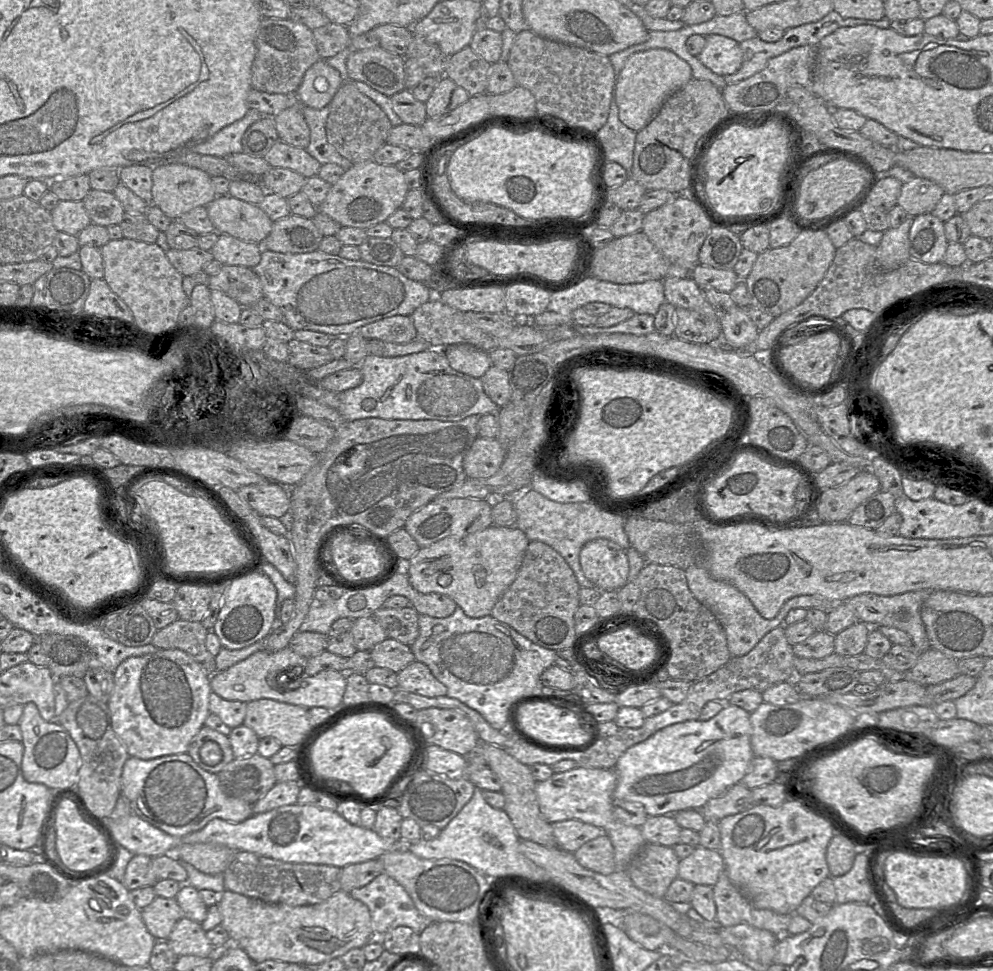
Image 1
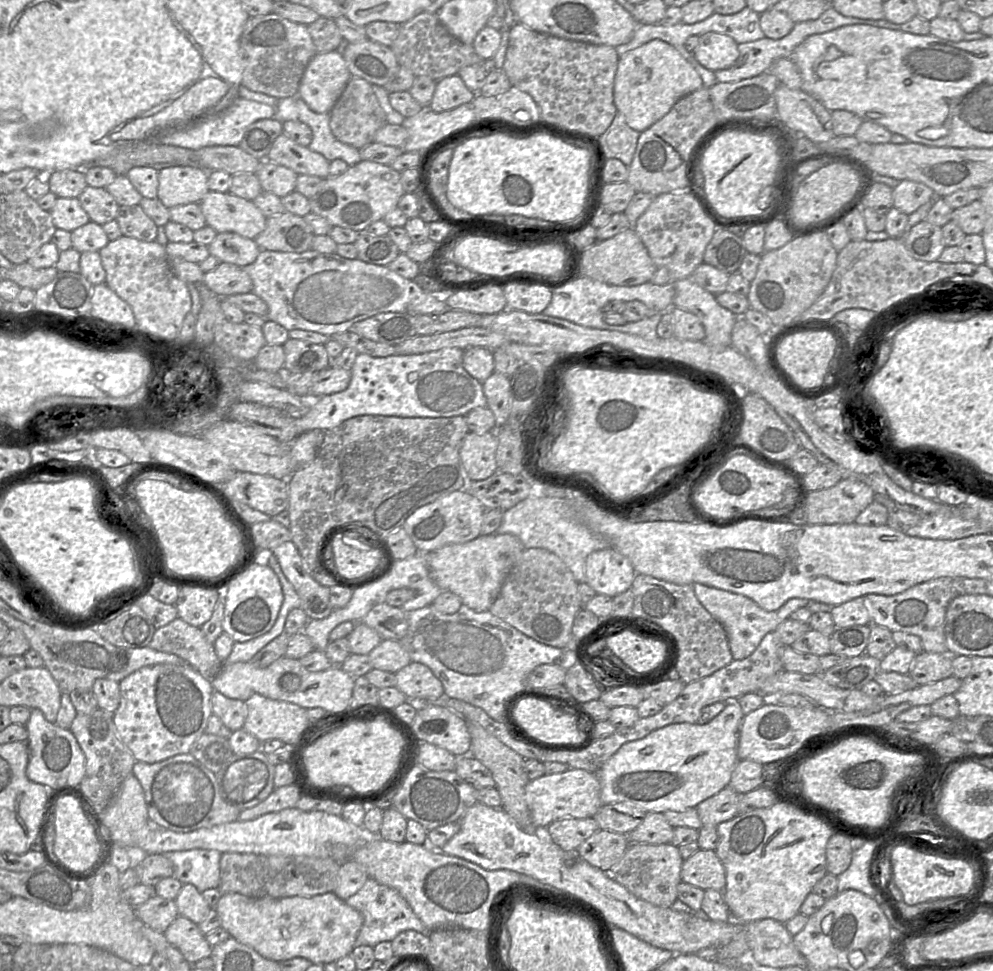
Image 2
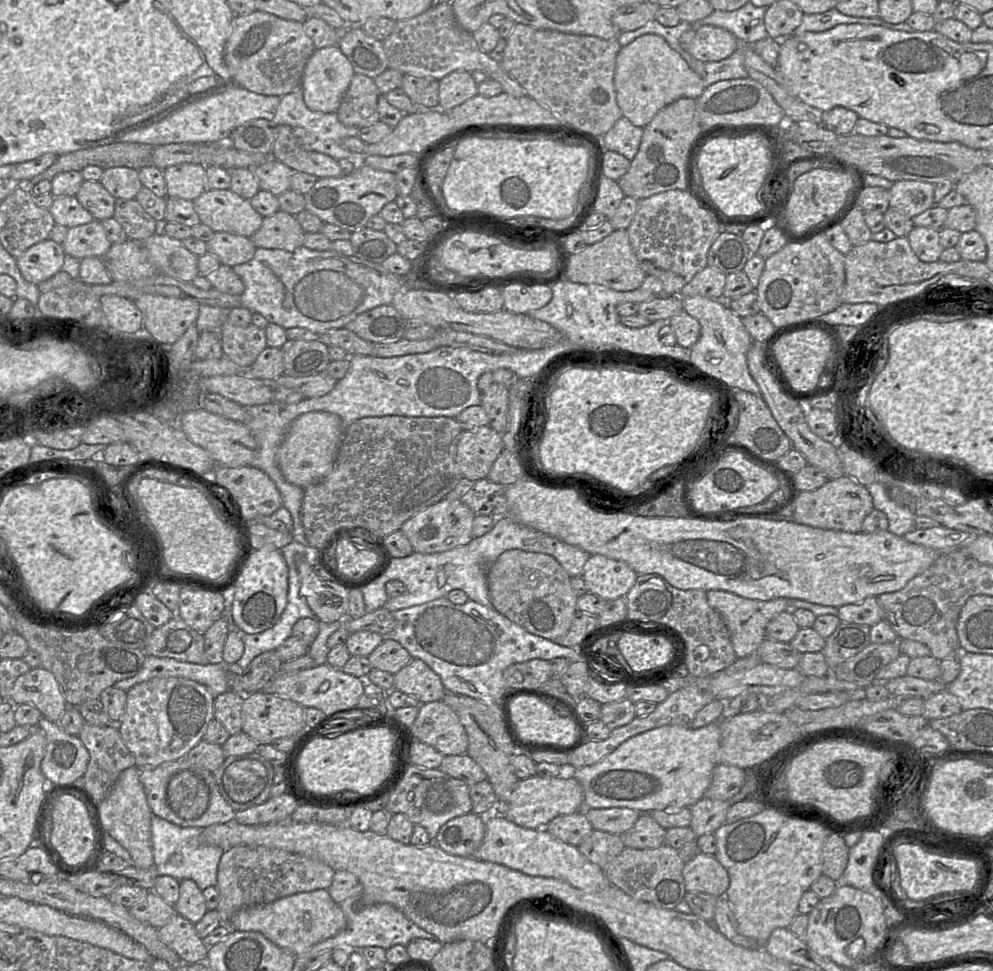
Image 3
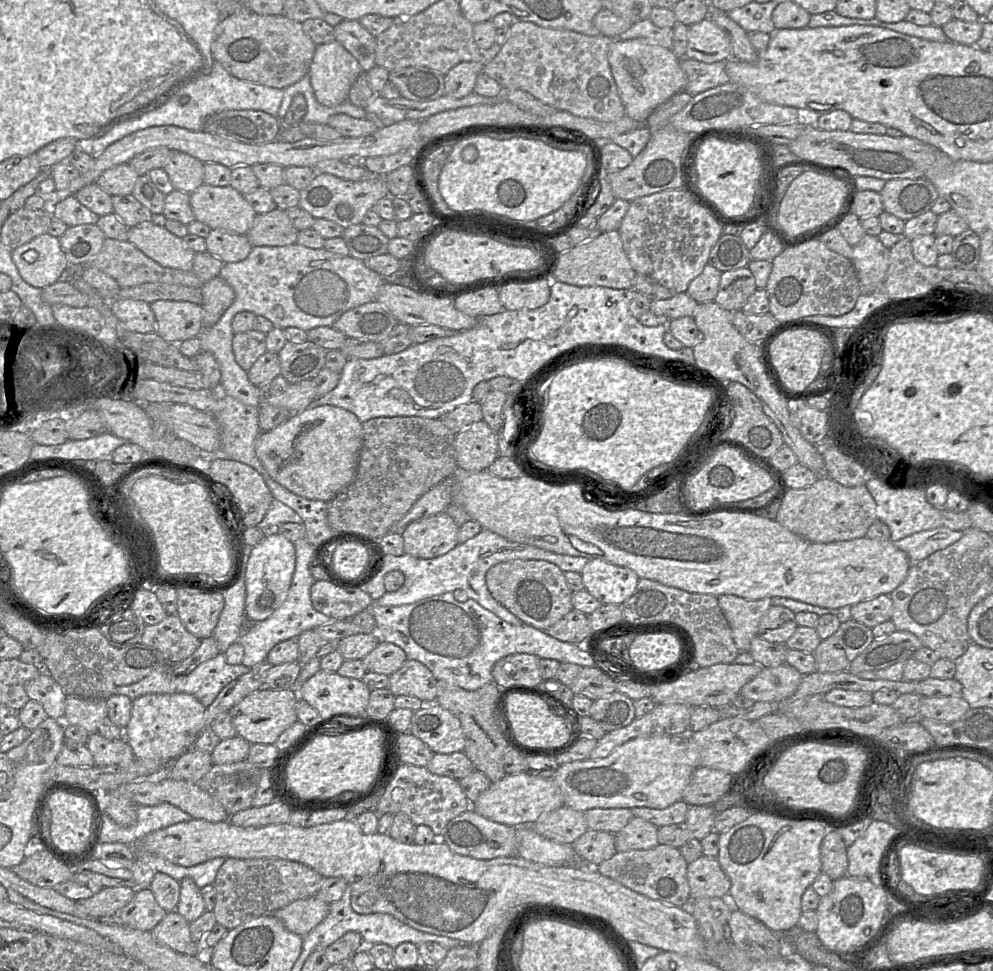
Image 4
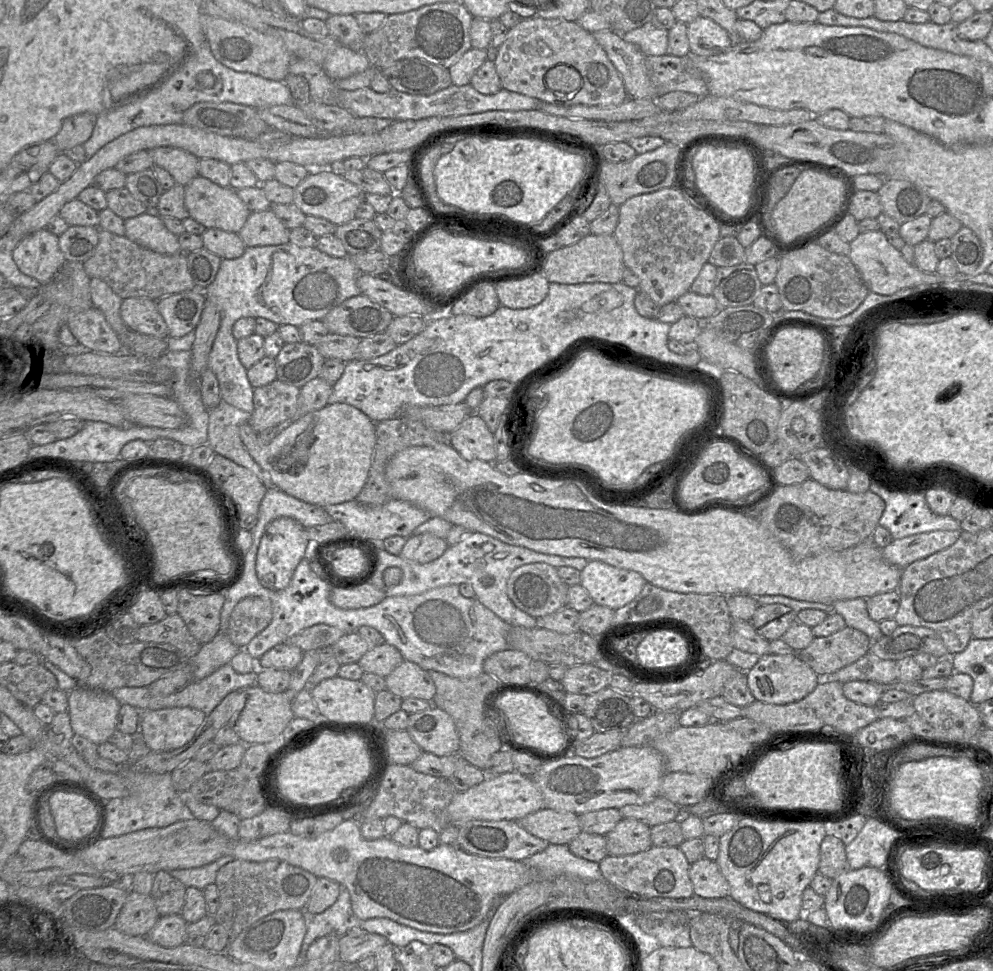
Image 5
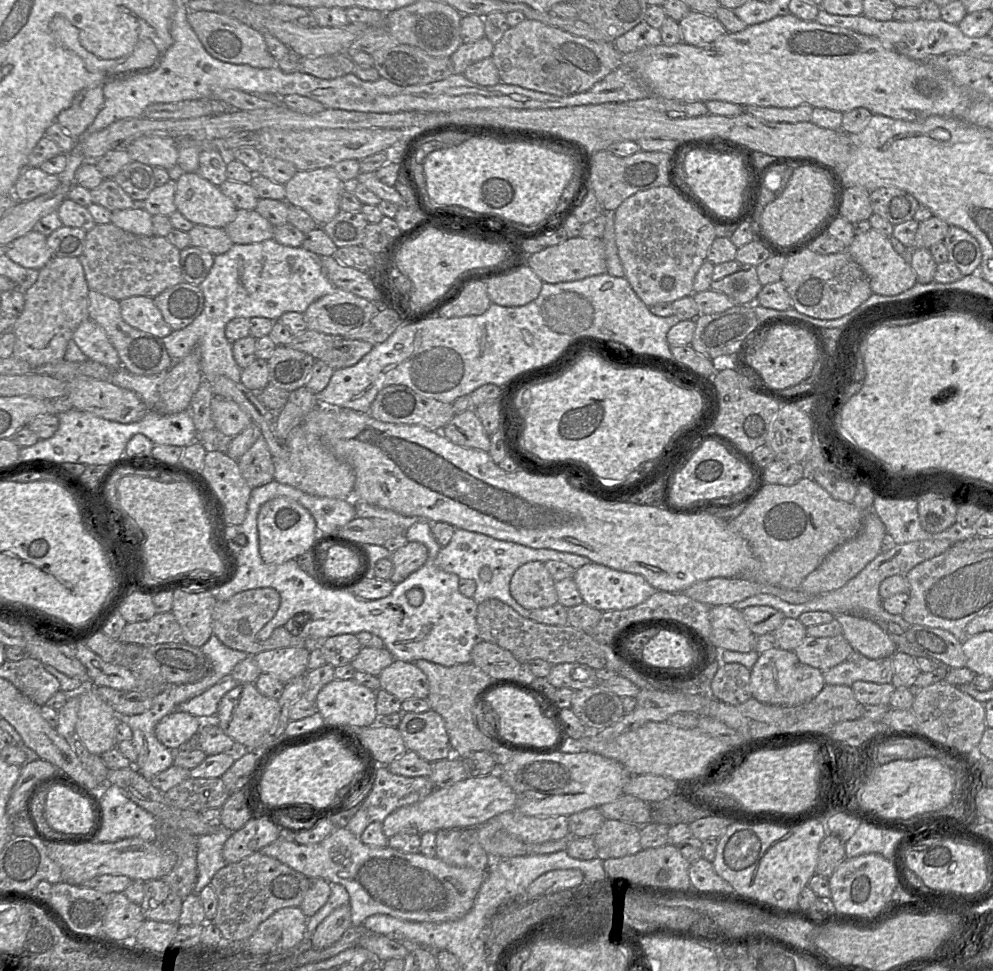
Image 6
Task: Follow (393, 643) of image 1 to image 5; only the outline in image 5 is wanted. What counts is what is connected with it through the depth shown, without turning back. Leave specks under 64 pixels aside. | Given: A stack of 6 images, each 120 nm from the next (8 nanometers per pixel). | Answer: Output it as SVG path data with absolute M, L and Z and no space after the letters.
M384 643L367 651L358 664L363 672L387 677L403 661L404 657L396 647Z

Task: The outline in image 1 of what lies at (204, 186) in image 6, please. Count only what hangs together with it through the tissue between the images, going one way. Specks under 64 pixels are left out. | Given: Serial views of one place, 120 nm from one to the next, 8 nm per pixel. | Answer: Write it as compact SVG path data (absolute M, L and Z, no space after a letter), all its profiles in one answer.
M228 194L217 196L206 208L216 232L243 241L262 245L273 227L273 221L259 205Z

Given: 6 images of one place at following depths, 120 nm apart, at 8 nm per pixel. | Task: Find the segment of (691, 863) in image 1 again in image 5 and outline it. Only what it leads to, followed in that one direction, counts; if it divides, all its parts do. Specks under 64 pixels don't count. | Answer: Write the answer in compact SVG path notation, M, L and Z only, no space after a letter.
M704 857L691 864L690 879L694 894L699 897L729 897L729 884L715 861Z

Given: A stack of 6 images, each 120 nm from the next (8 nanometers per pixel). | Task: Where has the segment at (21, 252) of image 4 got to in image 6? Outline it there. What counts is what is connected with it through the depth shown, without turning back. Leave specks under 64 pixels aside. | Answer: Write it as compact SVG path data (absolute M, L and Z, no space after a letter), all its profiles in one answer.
M33 229L11 242L6 255L24 268L40 270L53 257L46 240L47 236Z

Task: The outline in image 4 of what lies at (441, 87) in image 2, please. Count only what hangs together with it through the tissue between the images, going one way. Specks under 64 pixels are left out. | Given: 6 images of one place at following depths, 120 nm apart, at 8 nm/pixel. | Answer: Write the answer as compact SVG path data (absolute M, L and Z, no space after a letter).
M461 62L444 75L444 93L453 98L463 98L474 93L483 62Z

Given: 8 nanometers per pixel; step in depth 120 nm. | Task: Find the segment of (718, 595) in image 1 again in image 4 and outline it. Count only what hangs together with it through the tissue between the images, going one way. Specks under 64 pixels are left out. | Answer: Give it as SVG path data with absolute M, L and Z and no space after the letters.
M725 594L718 596L718 604L729 623L738 650L749 652L752 639L758 636L761 618L773 606L771 599L747 600Z

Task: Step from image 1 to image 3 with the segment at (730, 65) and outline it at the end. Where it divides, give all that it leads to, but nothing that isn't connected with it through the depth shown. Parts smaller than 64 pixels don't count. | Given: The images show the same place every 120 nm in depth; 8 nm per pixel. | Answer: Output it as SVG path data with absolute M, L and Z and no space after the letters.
M702 25L696 28L695 33L687 52L704 63L724 60L739 48L740 42L725 29Z

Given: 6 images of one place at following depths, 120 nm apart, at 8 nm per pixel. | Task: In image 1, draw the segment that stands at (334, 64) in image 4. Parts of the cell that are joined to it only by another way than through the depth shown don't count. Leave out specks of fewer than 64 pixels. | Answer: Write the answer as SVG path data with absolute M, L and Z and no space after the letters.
M321 58L304 74L296 91L298 103L314 109L322 109L331 103L343 83L339 71Z

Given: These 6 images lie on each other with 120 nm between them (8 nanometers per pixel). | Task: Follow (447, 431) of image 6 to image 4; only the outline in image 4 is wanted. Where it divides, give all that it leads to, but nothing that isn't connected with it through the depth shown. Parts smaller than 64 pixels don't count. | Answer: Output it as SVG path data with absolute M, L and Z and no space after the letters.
M484 421L472 423L455 435L457 466L467 472L480 472L499 457L497 436Z

